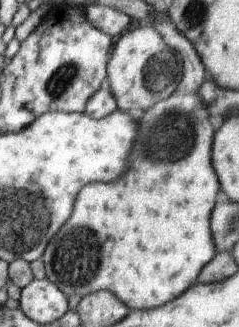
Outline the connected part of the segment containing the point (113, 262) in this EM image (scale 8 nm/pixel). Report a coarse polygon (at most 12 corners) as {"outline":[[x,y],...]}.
{"outline":[[182,56],[121,180],[83,186],[41,256],[68,297],[163,306],[216,253],[208,78]]}

